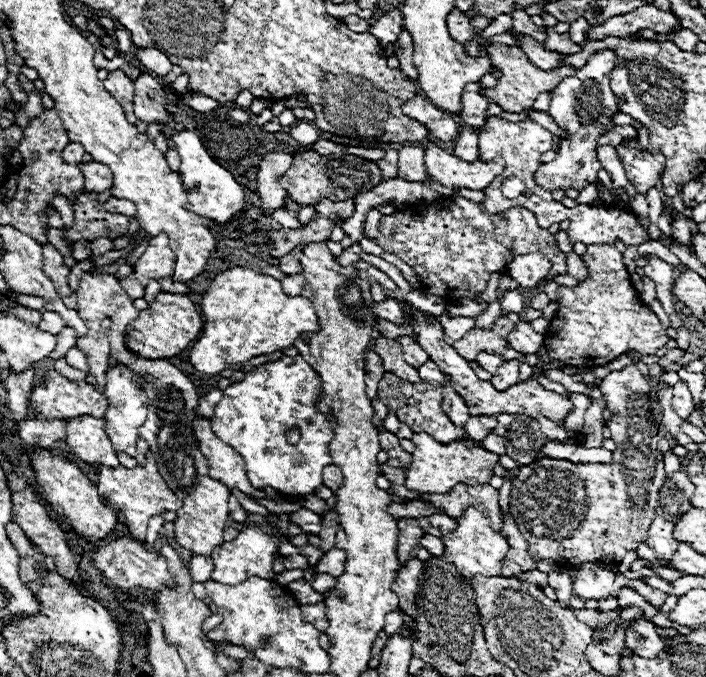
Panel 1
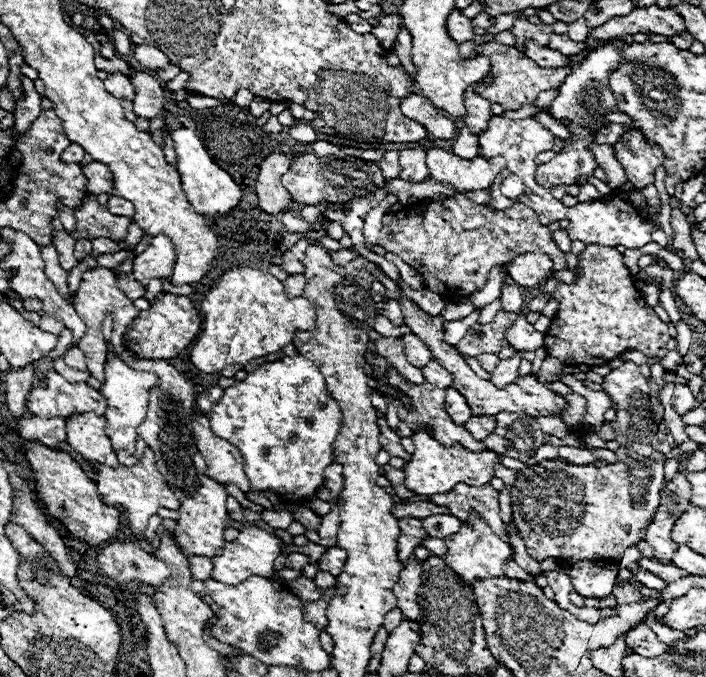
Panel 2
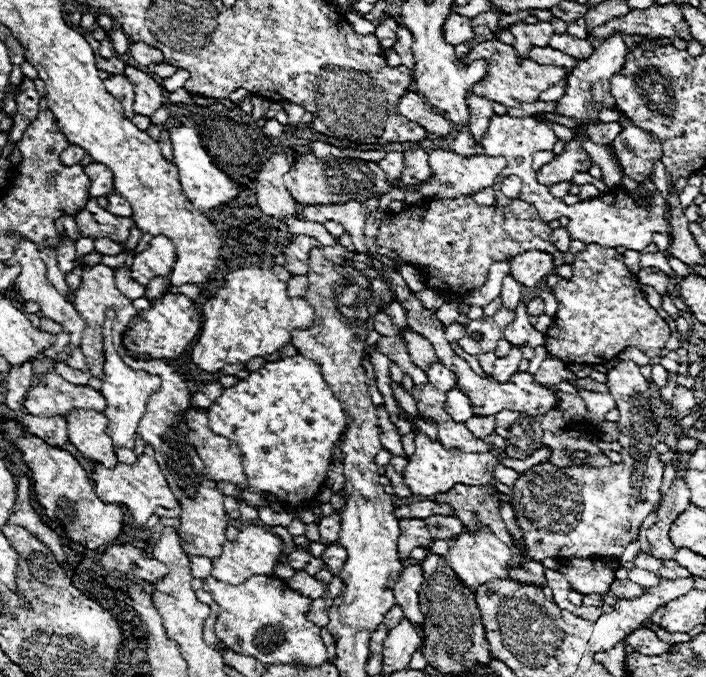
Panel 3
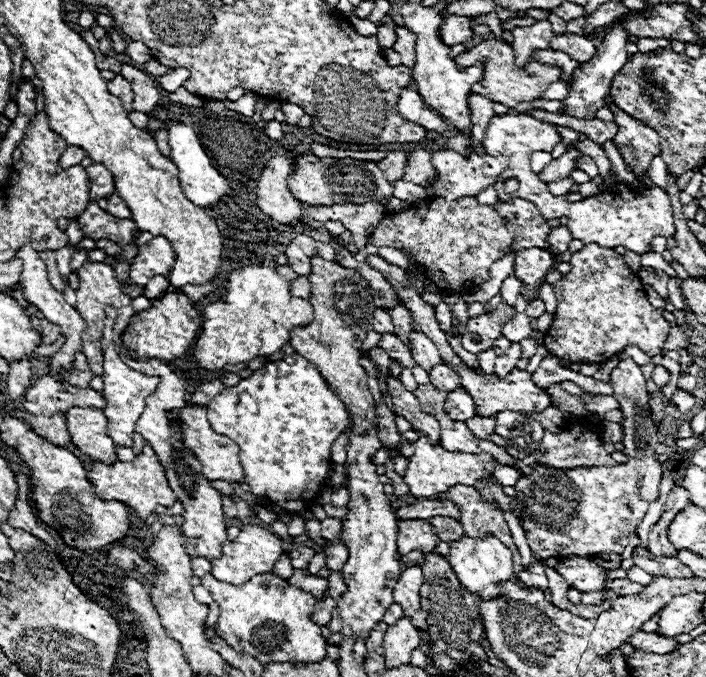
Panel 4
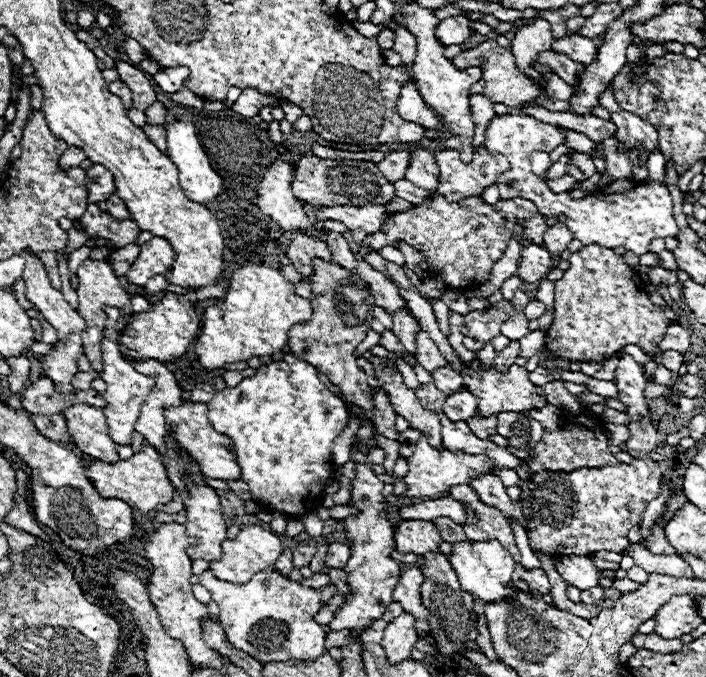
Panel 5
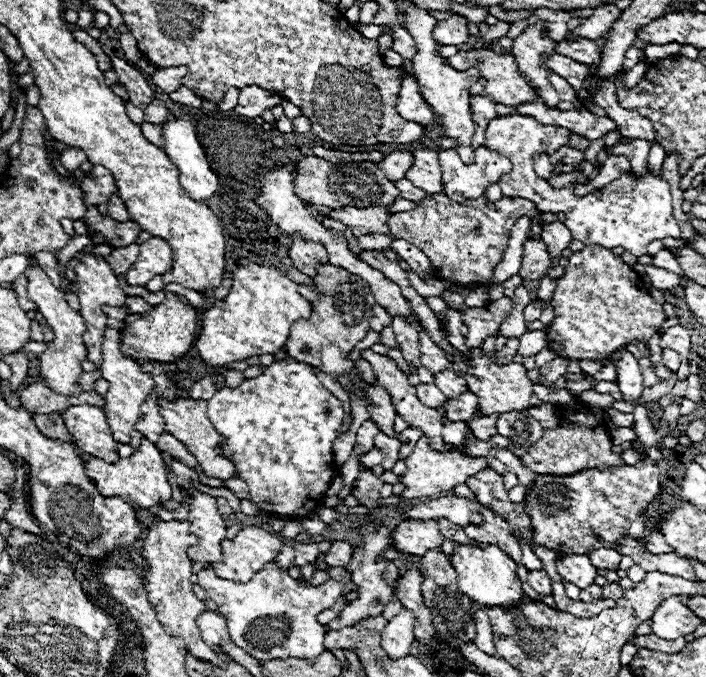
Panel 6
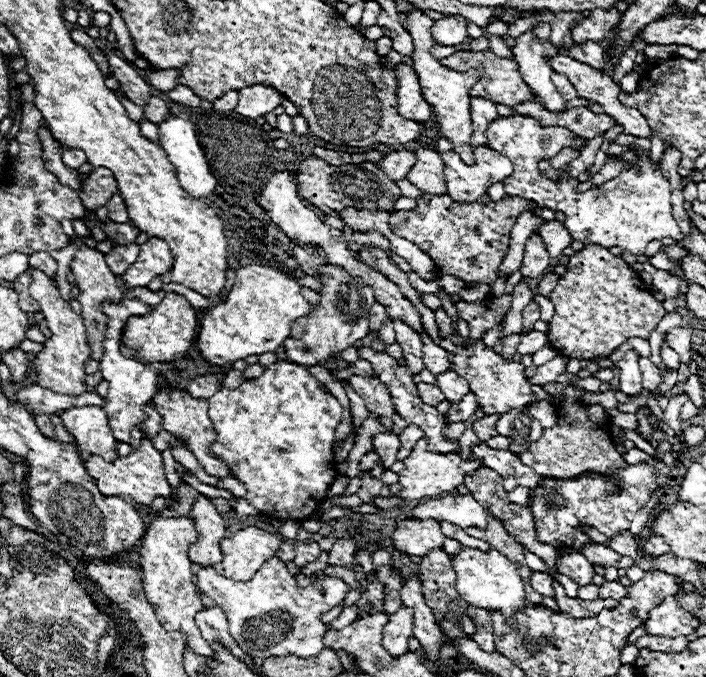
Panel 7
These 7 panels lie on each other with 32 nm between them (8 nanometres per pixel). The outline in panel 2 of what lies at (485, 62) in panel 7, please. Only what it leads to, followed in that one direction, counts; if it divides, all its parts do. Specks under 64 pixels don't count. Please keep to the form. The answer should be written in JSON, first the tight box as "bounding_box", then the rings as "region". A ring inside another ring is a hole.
{"bounding_box":[474,42,572,110],"region":[[[498,42],[478,44],[474,56],[486,56],[490,60],[490,76],[492,76],[490,84],[484,82],[476,84],[476,92],[486,100],[498,102],[506,110],[518,110],[524,104],[532,104],[542,90],[556,88],[568,76],[568,72],[572,72],[572,68],[540,68],[536,62],[532,62],[522,52],[518,52],[514,46]]]}

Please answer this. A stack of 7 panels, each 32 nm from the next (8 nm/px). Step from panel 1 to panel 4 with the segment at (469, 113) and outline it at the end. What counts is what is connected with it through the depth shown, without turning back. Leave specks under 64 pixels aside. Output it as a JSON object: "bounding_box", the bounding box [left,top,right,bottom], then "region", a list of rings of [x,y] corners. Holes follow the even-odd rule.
{"bounding_box":[468,94,494,146],"region":[[[472,94],[472,96],[468,96],[468,104],[472,108],[472,146],[478,146],[478,144],[482,144],[484,132],[494,116],[492,100],[488,100],[480,94]]]}

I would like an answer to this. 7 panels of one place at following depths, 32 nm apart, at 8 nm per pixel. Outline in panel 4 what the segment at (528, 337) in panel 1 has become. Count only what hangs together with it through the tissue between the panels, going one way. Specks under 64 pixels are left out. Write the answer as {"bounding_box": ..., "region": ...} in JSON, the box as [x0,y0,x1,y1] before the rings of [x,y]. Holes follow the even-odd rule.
{"bounding_box":[502,294,536,342],"region":[[[518,294],[516,304],[514,304],[514,316],[512,316],[512,320],[506,322],[504,328],[502,328],[502,334],[504,334],[510,342],[520,342],[522,338],[528,338],[528,336],[536,334],[536,330],[530,328],[528,316],[524,314],[526,306],[528,306],[528,300],[526,300],[522,294]]]}

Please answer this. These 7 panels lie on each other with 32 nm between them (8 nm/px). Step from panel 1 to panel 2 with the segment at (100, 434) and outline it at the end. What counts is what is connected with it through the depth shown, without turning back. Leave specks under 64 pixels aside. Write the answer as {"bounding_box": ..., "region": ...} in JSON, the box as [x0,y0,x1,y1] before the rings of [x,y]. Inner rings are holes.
{"bounding_box":[66,412,118,466],"region":[[[94,412],[72,414],[66,418],[66,442],[88,462],[116,466],[118,458],[106,436],[106,418]]]}

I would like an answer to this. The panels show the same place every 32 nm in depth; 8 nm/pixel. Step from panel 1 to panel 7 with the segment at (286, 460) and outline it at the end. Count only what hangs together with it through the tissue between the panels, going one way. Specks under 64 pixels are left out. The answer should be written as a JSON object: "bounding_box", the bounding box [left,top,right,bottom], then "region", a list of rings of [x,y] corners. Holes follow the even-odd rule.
{"bounding_box":[208,360,344,522],"region":[[[278,360],[274,362],[272,366],[264,368],[264,374],[258,376],[258,378],[252,378],[252,380],[246,380],[240,388],[236,390],[230,390],[230,388],[220,388],[214,396],[208,398],[208,404],[210,404],[210,410],[208,410],[208,416],[214,425],[216,430],[216,442],[212,444],[210,452],[224,460],[228,466],[230,466],[230,476],[240,480],[244,486],[246,486],[246,500],[262,514],[266,514],[268,518],[276,518],[276,520],[282,520],[282,522],[288,522],[288,520],[304,520],[308,518],[314,510],[318,510],[318,506],[326,500],[326,494],[328,494],[328,488],[332,486],[334,478],[338,476],[336,472],[336,466],[334,466],[334,430],[336,426],[340,424],[342,416],[344,416],[344,408],[340,406],[340,402],[332,396],[332,394],[326,394],[324,390],[320,390],[318,386],[318,380],[314,376],[308,374],[308,368],[306,366],[300,366],[296,362],[290,362],[290,360]]]}

